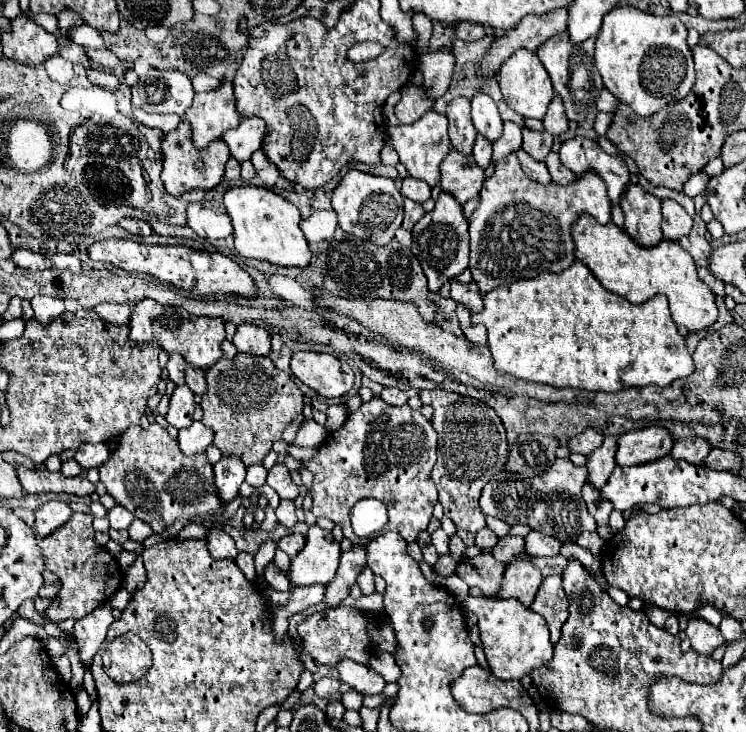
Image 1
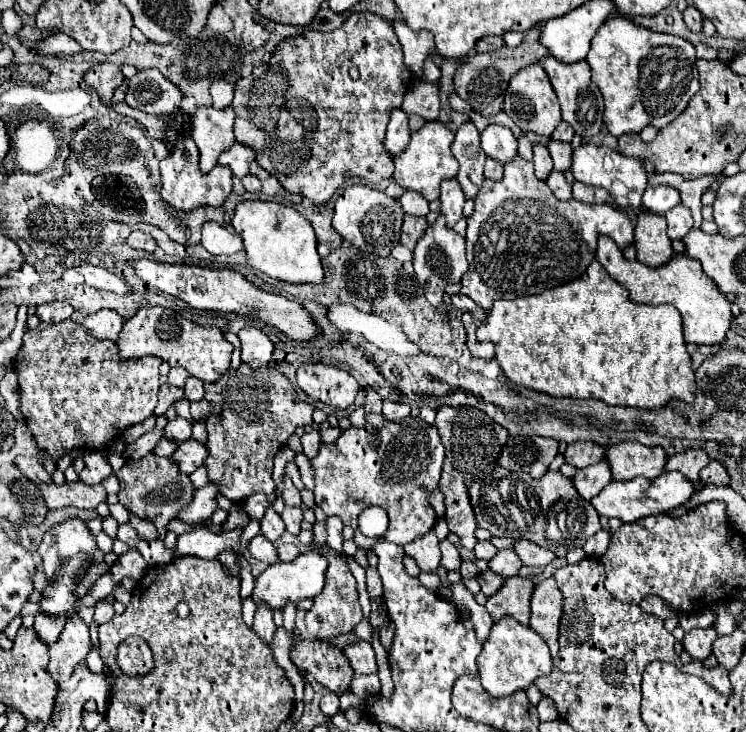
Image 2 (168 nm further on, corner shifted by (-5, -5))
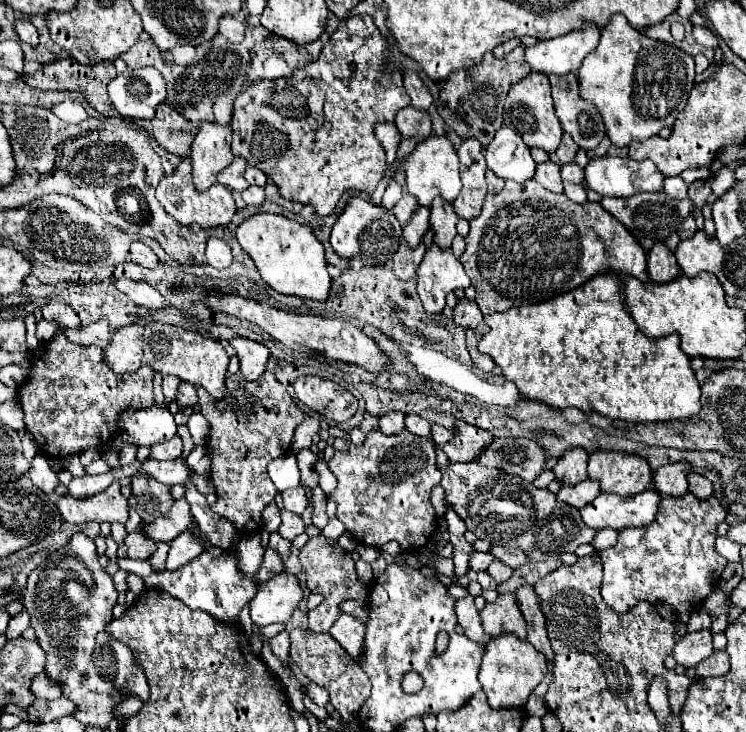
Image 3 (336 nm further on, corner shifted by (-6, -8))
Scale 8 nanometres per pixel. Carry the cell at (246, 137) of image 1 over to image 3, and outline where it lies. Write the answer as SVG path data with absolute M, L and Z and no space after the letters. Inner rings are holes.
M234 157L230 167L222 169L222 173L218 173L218 183L226 185L234 191L244 191L248 187L248 183L244 179L244 171L246 171L246 161L242 161L242 157Z

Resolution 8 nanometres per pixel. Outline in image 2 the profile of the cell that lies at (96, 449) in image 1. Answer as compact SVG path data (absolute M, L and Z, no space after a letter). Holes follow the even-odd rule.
M85 452L83 454L85 458L85 468L83 472L79 474L79 480L93 486L93 484L99 484L101 480L105 480L107 476L111 476L111 464L103 458L101 452Z

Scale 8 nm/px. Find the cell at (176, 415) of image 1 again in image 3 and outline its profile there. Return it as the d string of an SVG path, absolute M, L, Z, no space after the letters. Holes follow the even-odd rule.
M178 433L170 441L162 441L154 445L150 451L150 459L158 459L158 461L172 461L180 455L182 455L182 439Z

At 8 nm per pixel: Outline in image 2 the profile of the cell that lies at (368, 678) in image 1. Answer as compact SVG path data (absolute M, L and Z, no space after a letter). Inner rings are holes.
M357 640L349 646L345 646L345 656L349 658L353 670L357 676L363 676L363 674L375 674L377 672L377 662L375 662L375 652L371 648L369 642L365 640Z

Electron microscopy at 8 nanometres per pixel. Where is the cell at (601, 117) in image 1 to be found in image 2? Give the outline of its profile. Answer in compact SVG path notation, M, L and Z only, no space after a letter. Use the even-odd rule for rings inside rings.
M613 14L609 16L595 38L591 40L591 50L587 54L587 64L591 68L591 80L599 86L605 102L605 126L609 134L615 138L629 134L629 132L641 132L645 126L657 126L665 128L671 124L689 104L689 100L699 90L699 74L695 68L695 48L691 42L671 36L671 34L659 34L651 32L643 26L637 26L625 16Z

